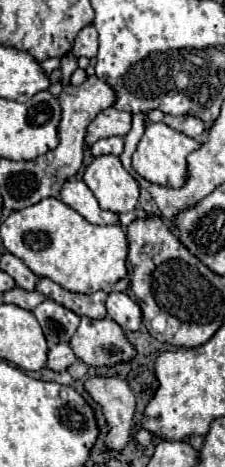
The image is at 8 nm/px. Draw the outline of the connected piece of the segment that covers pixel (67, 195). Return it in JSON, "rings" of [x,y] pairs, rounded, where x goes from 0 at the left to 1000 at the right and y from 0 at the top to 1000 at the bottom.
{"rings":[[[307,385],[307,390],[289,390],[262,424],[298,441],[316,441],[324,450],[342,450],[404,480],[440,480],[440,484],[511,480],[511,484],[538,484],[529,463],[502,458],[502,454],[449,450],[440,437],[431,437],[431,428],[422,428],[422,420],[413,420],[413,411],[360,385]]]}

